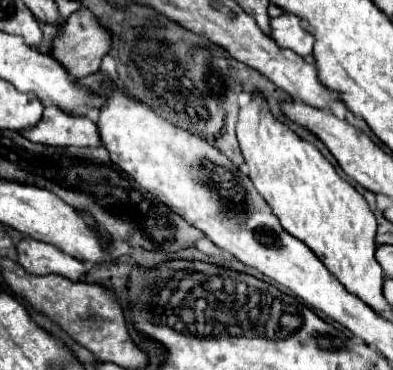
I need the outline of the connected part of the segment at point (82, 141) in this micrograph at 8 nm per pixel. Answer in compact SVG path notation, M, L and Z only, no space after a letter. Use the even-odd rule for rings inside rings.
M47 107L41 121L21 133L33 143L53 145L53 147L101 147L101 135L97 125L89 117L67 115L59 107Z

